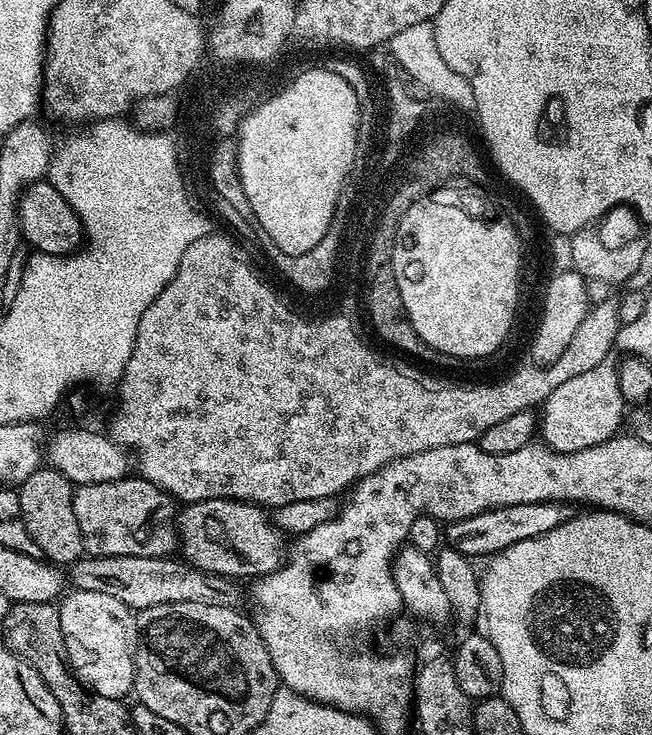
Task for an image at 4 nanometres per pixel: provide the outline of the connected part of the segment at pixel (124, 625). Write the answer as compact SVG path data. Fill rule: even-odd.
M98 590L69 591L59 601L58 607L62 638L76 679L90 692L124 700L127 692L129 695L136 687L138 629L133 609L118 602L118 598L113 598L111 594L98 594Z

